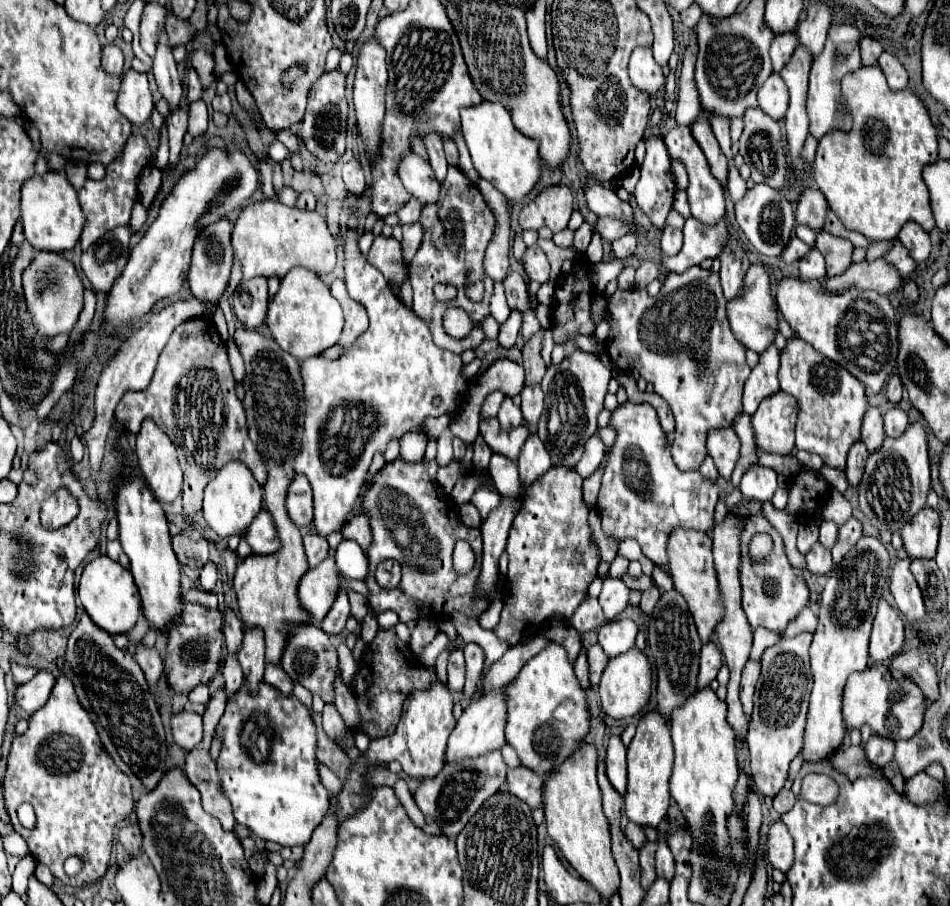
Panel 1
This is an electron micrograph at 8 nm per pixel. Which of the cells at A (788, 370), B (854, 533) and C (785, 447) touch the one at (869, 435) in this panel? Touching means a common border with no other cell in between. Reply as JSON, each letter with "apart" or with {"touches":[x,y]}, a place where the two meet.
{"A":{"touches":[861,421]},"B":"apart","C":"apart"}

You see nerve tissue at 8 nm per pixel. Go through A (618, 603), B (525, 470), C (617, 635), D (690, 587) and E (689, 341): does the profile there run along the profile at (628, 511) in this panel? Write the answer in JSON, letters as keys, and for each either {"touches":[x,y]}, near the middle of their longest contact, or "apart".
{"A":"apart","B":"apart","C":"apart","D":{"touches":[675,529]},"E":{"touches":[676,464]}}

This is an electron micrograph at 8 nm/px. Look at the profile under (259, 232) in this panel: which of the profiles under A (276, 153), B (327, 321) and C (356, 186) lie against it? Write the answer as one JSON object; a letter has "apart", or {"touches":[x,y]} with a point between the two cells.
{"A":"apart","B":{"touches":[302,267]},"C":"apart"}

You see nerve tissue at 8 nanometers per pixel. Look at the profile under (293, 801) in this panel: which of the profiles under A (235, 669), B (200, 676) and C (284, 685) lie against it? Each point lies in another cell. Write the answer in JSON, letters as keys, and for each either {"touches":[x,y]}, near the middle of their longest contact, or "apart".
{"A":{"touches":[236,690]},"B":"apart","C":{"touches":[277,688]}}

